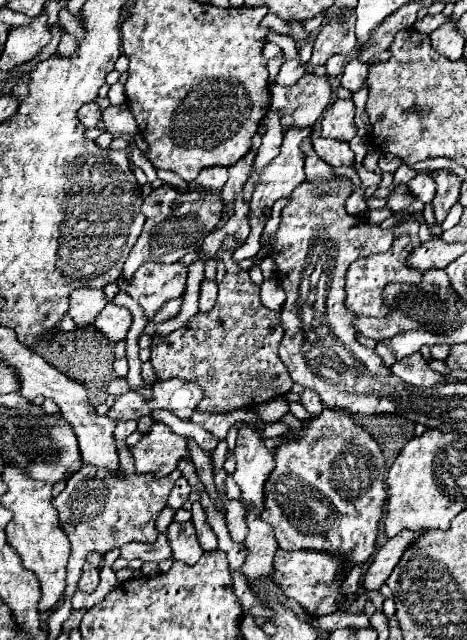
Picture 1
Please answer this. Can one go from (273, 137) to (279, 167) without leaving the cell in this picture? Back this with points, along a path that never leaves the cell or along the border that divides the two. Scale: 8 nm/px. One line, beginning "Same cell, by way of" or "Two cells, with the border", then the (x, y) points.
Two cells, with the border (251, 197), (251, 193), (253, 193), (253, 189), (256, 187), (259, 173), (280, 153), (283, 133)

